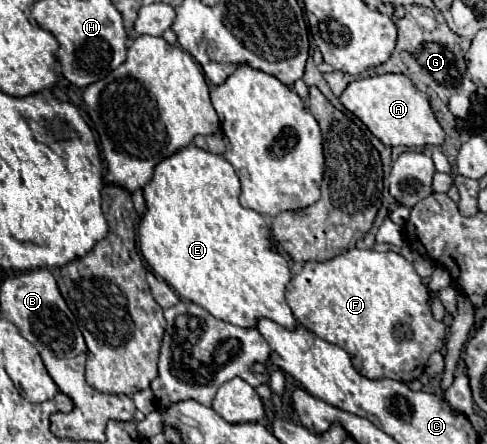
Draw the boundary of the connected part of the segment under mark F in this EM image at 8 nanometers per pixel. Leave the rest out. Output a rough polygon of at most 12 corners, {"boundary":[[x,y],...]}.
{"boundary":[[353,248],[287,284],[303,328],[371,380],[445,346],[421,276]]}

